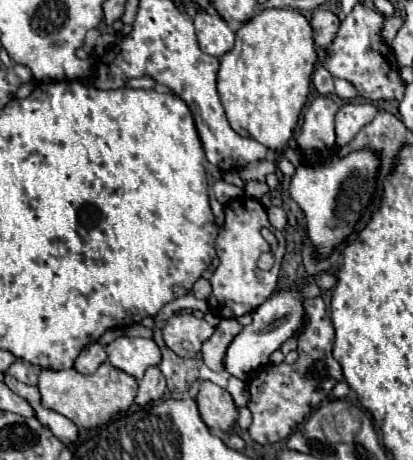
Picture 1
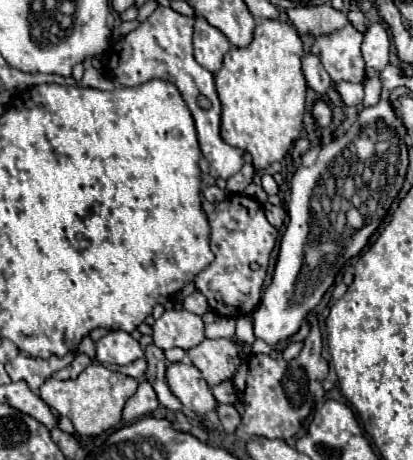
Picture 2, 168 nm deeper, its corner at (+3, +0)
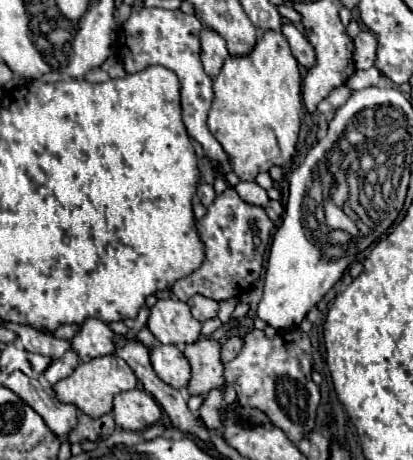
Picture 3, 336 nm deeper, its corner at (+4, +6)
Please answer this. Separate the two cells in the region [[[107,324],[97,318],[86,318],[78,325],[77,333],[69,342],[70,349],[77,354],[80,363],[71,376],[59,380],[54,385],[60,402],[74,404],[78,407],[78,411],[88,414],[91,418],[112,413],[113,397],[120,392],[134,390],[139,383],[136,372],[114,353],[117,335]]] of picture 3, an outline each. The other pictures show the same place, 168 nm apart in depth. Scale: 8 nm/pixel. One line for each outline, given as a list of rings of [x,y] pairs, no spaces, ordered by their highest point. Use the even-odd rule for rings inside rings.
[[[86,318],[78,331],[69,340],[70,349],[78,356],[80,363],[86,363],[98,356],[114,354],[116,333],[109,328],[108,323],[97,318]]]
[[[117,354],[98,356],[86,363],[79,363],[71,376],[59,380],[54,385],[57,398],[64,404],[74,404],[78,411],[88,414],[91,418],[99,418],[112,413],[113,397],[126,390],[134,390],[139,381],[136,372],[131,370],[122,358]]]

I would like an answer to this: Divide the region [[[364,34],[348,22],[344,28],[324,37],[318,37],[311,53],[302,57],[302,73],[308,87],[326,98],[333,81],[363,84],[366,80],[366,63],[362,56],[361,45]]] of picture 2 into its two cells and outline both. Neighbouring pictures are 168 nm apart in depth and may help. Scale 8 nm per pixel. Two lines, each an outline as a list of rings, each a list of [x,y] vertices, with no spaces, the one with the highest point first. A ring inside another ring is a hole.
[[[348,22],[344,28],[315,39],[311,54],[319,58],[332,81],[363,84],[367,78],[361,51],[363,40],[364,34]]]
[[[310,53],[302,57],[302,73],[308,87],[326,98],[333,81],[317,56]]]

